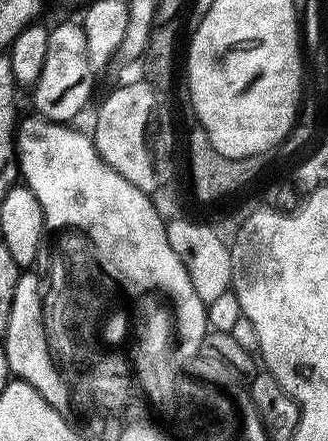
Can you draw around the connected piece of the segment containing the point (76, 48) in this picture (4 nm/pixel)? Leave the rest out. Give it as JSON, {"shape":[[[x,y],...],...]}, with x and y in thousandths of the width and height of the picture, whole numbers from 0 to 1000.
{"shape":[[[238,48],[192,50],[149,68],[149,118],[137,118],[137,154],[101,197],[107,240],[146,277],[216,281],[265,240],[277,222],[277,166],[284,152],[265,125],[259,73]]]}

